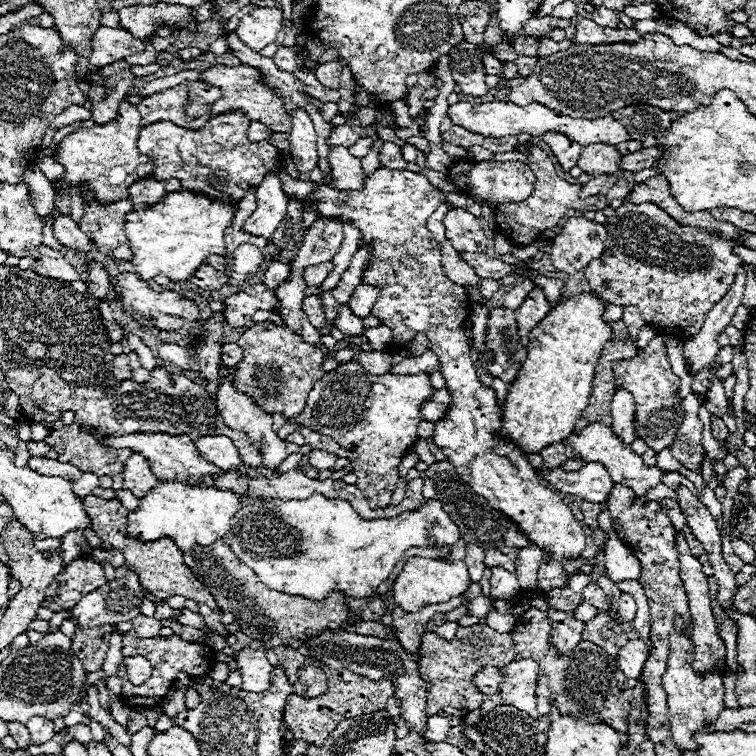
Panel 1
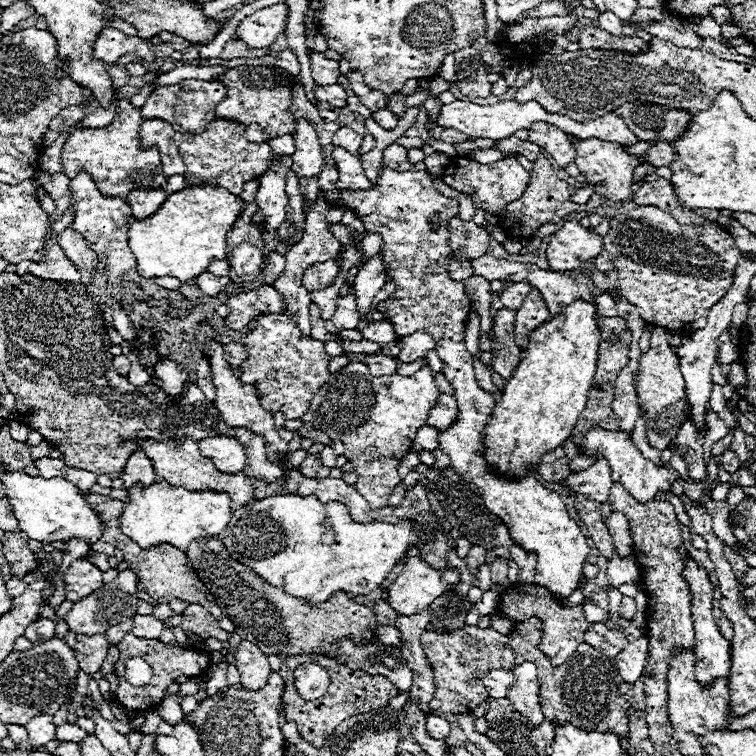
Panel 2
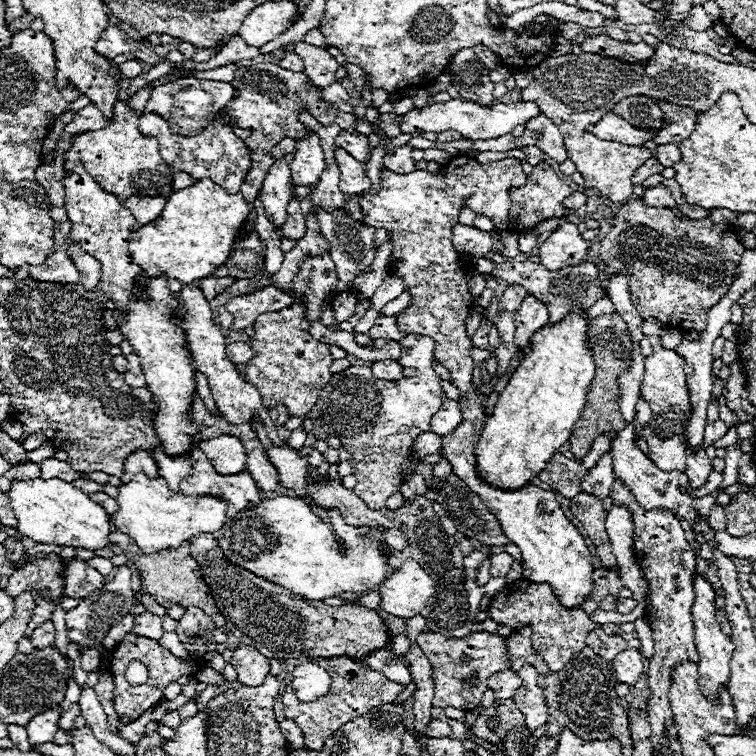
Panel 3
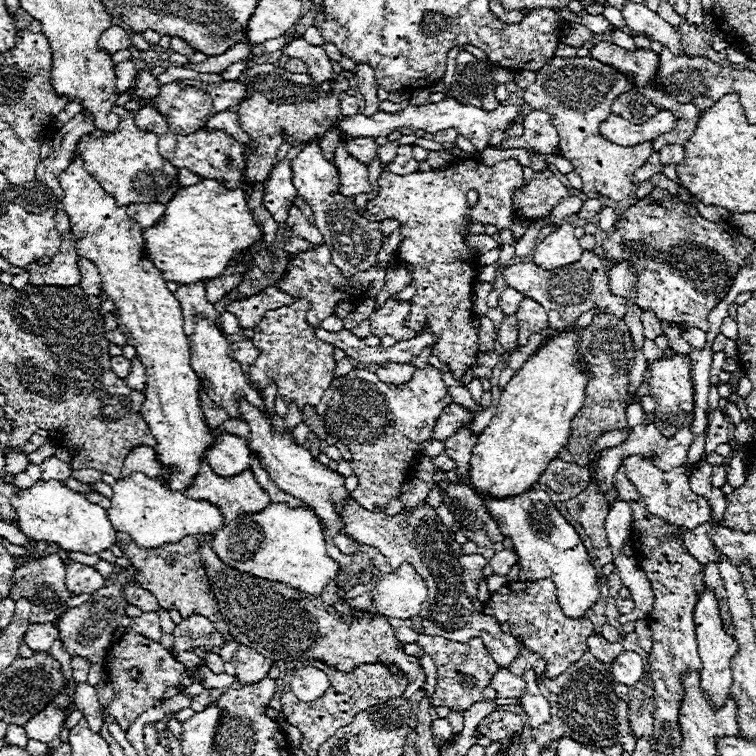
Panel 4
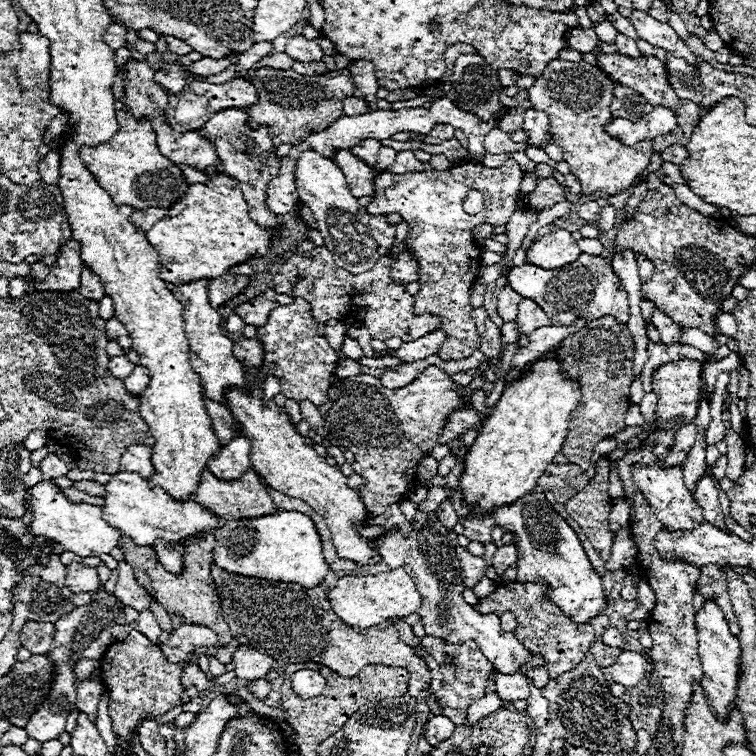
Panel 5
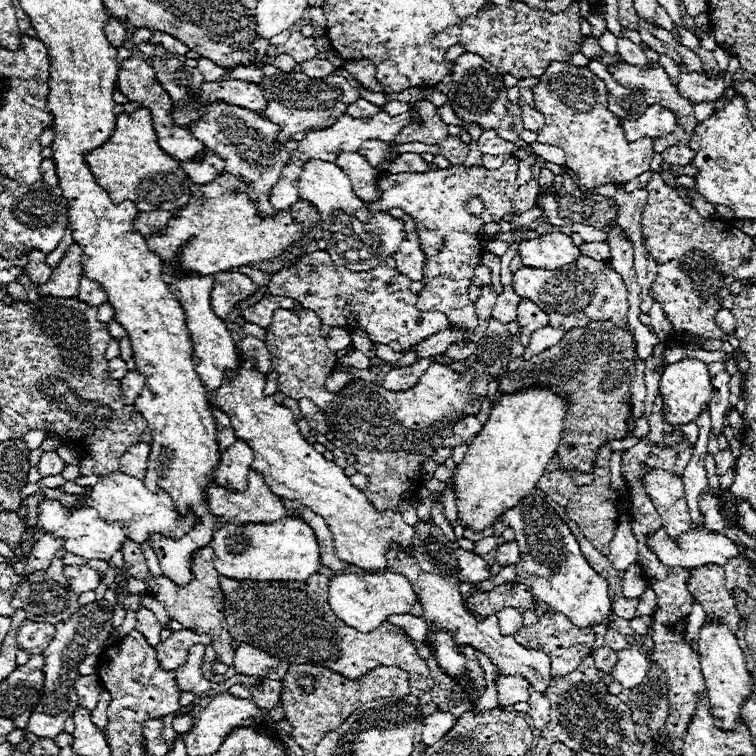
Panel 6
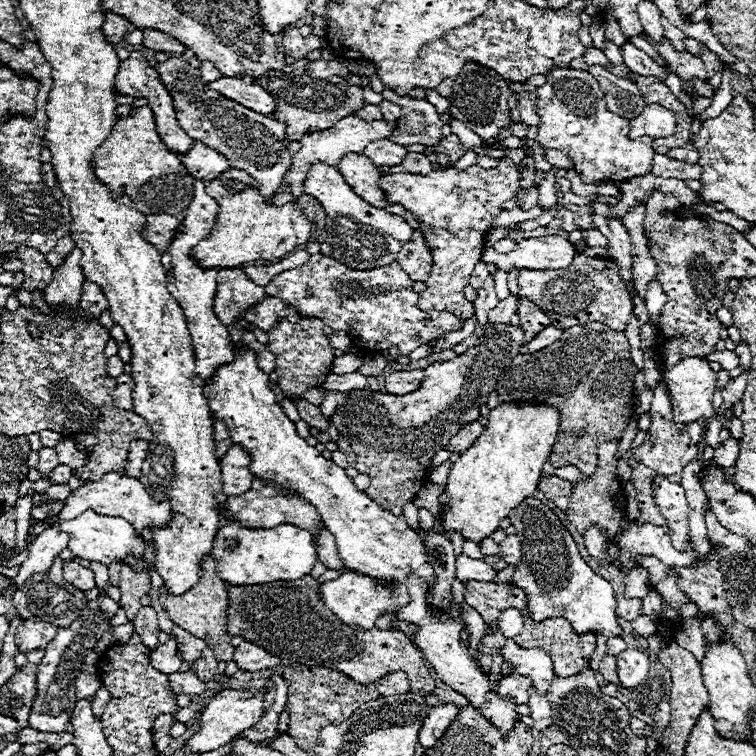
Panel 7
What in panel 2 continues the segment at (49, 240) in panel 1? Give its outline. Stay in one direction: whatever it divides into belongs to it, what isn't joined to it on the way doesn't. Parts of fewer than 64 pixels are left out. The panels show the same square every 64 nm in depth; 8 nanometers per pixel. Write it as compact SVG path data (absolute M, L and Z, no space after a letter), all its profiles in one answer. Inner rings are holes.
M38 172L36 174L36 182L46 190L46 194L56 202L56 214L50 215L53 223L62 212L70 206L70 194L68 194L68 176L62 172L56 174L48 174L48 172ZM59 215L59 216L58 216Z

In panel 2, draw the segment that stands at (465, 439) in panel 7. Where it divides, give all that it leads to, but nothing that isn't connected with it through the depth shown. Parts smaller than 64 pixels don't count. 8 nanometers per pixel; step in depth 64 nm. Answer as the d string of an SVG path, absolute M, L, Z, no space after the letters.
M442 394L442 398L438 398L438 406L434 406L434 410L430 410L428 426L444 432L456 422L456 416L458 416L458 408L456 408L454 396Z

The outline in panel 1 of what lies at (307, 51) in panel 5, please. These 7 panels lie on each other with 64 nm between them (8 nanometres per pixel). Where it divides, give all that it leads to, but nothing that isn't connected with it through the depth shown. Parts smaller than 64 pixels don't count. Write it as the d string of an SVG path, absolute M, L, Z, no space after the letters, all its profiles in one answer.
M324 62L314 70L314 76L322 86L334 86L340 88L340 62Z

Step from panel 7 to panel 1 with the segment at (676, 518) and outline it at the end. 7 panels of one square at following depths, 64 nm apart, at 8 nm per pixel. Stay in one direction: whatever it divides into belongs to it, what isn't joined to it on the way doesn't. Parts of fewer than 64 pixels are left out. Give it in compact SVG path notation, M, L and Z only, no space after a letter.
M598 422L586 426L586 430L582 430L582 434L570 434L568 444L570 444L576 458L582 458L586 462L602 462L610 470L610 478L614 482L630 488L638 496L646 496L646 492L650 488L658 486L662 482L662 476L668 474L656 466L646 466L644 460L638 454L634 454L630 446L624 446L622 440L608 426L602 426Z

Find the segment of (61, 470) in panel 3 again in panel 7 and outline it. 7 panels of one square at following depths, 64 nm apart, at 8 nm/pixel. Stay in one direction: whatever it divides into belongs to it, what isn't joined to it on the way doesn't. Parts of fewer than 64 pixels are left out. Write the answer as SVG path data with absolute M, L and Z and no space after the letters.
M42 448L42 450L40 450L40 462L38 462L36 468L38 468L42 474L52 472L58 464L60 464L60 462L58 462L58 456L56 456L56 450L54 450L54 448Z

